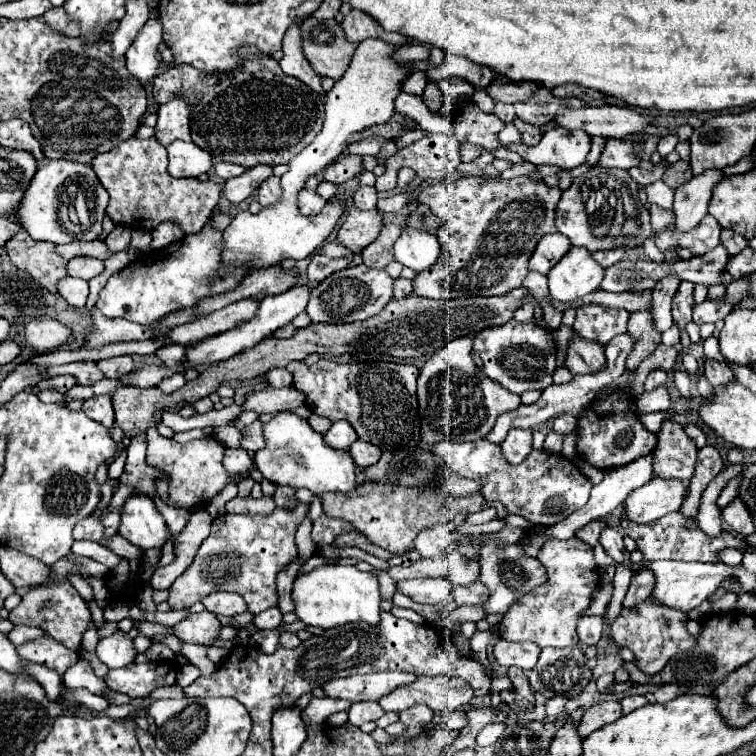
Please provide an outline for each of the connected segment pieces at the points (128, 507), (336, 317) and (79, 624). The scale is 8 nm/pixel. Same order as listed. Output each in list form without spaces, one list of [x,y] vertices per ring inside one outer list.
[[[133,494],[121,508],[121,526],[117,532],[141,550],[161,548],[167,540],[165,520],[145,494]]]
[[[359,264],[359,266],[339,270],[339,272],[331,274],[329,278],[325,278],[323,282],[319,282],[313,288],[313,294],[311,294],[311,300],[309,300],[305,312],[309,314],[313,324],[357,322],[357,320],[365,320],[365,318],[377,314],[391,300],[391,294],[393,294],[393,280],[389,278],[389,274],[385,270],[373,270],[373,268]]]
[[[55,582],[55,584],[47,584],[47,586],[37,586],[37,588],[31,588],[21,604],[9,612],[9,620],[19,626],[35,626],[35,628],[41,628],[45,634],[49,634],[51,638],[55,638],[57,642],[65,644],[67,648],[71,650],[81,650],[81,640],[83,640],[83,634],[85,630],[89,628],[91,624],[91,614],[89,614],[89,608],[85,604],[85,600],[75,594],[75,588],[71,586],[71,582]]]

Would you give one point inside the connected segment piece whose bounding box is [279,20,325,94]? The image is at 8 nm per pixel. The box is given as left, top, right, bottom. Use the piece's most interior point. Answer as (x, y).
(294, 63)

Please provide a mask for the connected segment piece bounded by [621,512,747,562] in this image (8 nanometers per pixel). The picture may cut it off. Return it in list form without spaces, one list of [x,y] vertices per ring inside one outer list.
[[[679,512],[677,514],[667,514],[665,518],[659,518],[657,522],[649,522],[649,524],[635,524],[629,522],[629,518],[625,518],[625,514],[621,516],[621,526],[625,530],[627,536],[631,536],[637,542],[637,548],[643,552],[645,560],[653,562],[653,560],[699,560],[699,562],[719,562],[717,560],[717,550],[727,548],[727,546],[737,546],[741,550],[747,548],[747,542],[741,542],[737,536],[723,532],[719,538],[711,538],[707,536],[695,522],[685,520]]]

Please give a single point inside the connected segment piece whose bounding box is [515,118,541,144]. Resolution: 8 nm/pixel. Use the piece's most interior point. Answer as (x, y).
(531, 134)

